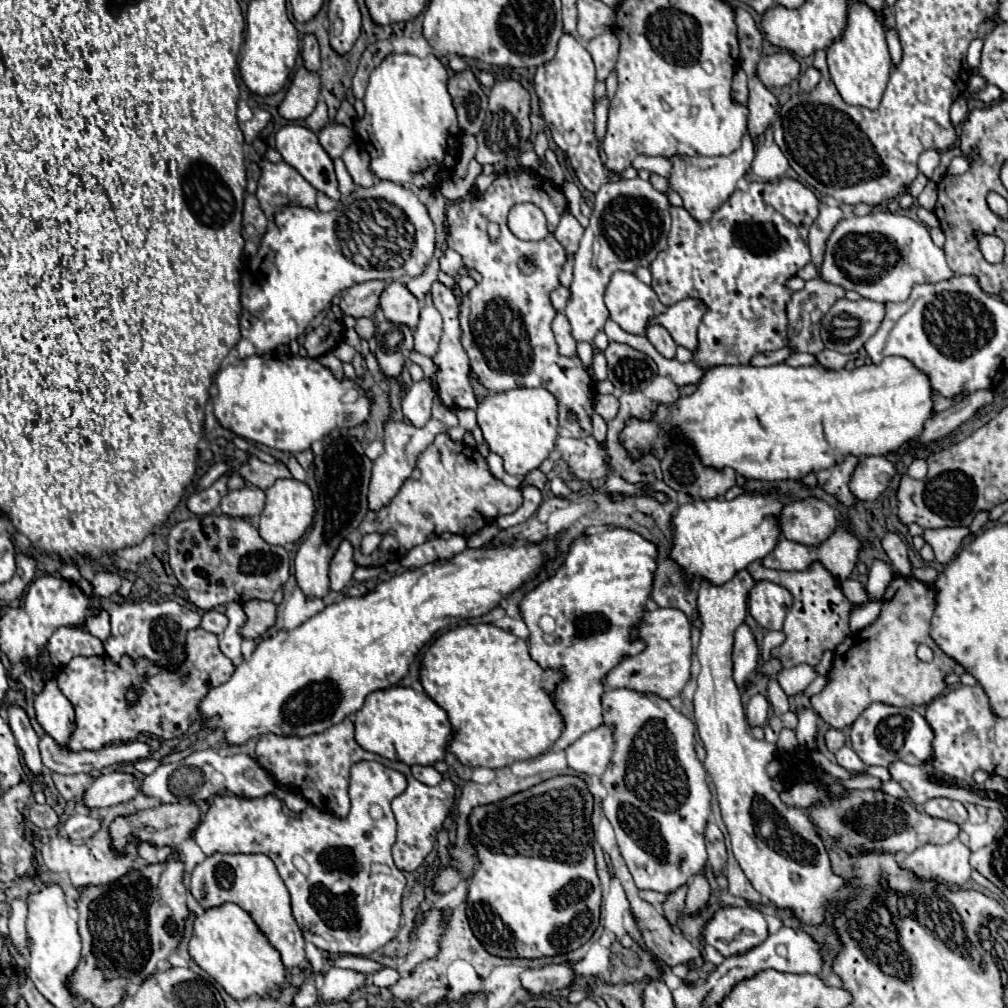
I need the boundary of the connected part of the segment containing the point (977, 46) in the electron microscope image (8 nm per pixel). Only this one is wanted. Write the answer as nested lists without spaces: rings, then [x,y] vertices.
[[[972,40],[968,46],[968,64],[972,70],[978,70],[980,66],[980,50],[982,50],[982,40]]]

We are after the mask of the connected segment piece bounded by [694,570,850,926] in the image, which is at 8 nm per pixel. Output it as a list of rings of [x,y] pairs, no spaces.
[[[740,570],[722,586],[714,586],[704,578],[700,580],[698,614],[702,628],[696,648],[700,672],[696,678],[694,718],[706,748],[704,768],[714,780],[732,852],[746,878],[778,910],[790,910],[800,924],[820,926],[824,924],[826,902],[838,900],[850,882],[834,874],[820,830],[800,808],[786,806],[774,790],[766,766],[776,756],[776,744],[756,740],[748,732],[742,696],[732,680],[732,642],[736,628],[744,622],[752,586],[754,580],[748,570]]]

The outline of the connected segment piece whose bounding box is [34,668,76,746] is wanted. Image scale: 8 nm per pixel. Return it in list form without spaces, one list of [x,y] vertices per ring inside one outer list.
[[[46,668],[44,674],[44,690],[38,694],[38,698],[34,700],[34,708],[36,708],[36,718],[38,724],[42,726],[42,730],[52,736],[56,740],[56,744],[66,746],[76,722],[74,722],[74,708],[70,704],[70,700],[60,692],[56,678],[52,676],[54,668]]]

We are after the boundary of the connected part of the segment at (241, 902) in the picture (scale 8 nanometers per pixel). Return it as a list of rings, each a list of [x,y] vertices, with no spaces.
[[[212,854],[202,864],[198,864],[190,874],[190,894],[196,902],[208,910],[210,902],[234,902],[246,910],[258,928],[270,938],[272,946],[284,952],[282,962],[288,970],[304,964],[304,938],[292,918],[290,894],[266,854]]]

